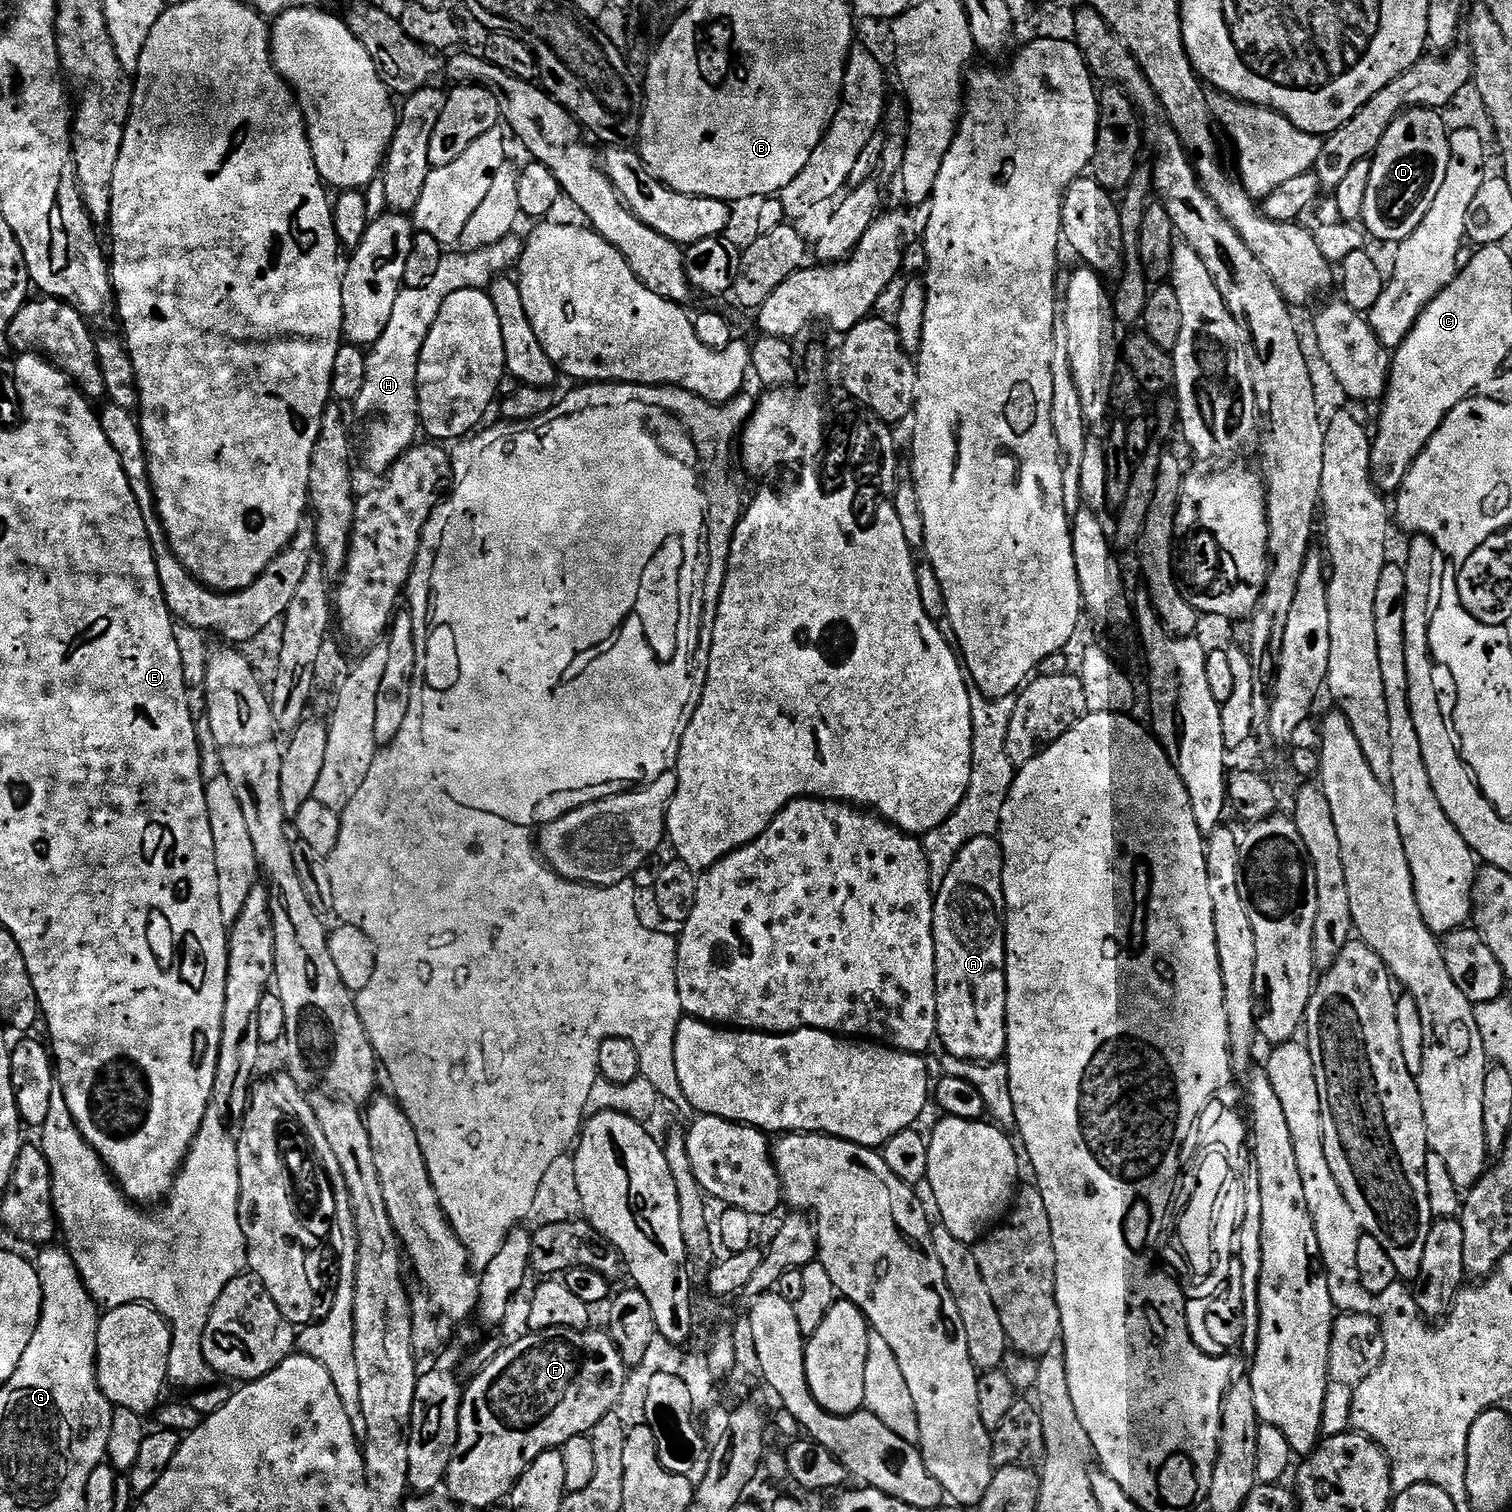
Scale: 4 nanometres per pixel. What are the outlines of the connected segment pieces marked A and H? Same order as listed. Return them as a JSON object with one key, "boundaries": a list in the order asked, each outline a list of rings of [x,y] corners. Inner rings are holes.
{"boundaries":[[[[996,836],[974,838],[974,842],[966,842],[954,858],[954,866],[950,866],[950,874],[946,874],[946,882],[935,889],[932,905],[934,906],[934,950],[936,951],[936,1034],[939,1043],[944,1043],[943,1051],[949,1056],[957,1056],[963,1060],[979,1060],[982,1064],[1000,1062],[1005,1059],[1008,1050],[1006,1038],[1006,946],[1004,945],[1004,887],[1002,886],[1002,870],[1004,869],[1004,851]]],[[[513,234],[502,238],[502,242],[473,252],[449,251],[442,262],[438,262],[438,270],[426,286],[401,288],[390,314],[390,322],[386,330],[382,330],[382,338],[367,349],[366,386],[362,386],[362,394],[358,394],[354,402],[359,415],[361,412],[364,416],[372,416],[368,433],[364,436],[364,464],[370,471],[377,474],[387,472],[404,452],[417,443],[416,432],[418,436],[421,431],[416,393],[418,362],[422,346],[426,346],[426,334],[430,334],[430,326],[434,326],[434,318],[438,318],[442,302],[458,290],[487,290],[498,276],[515,269],[520,255],[524,253],[524,240],[518,237]]]]}

